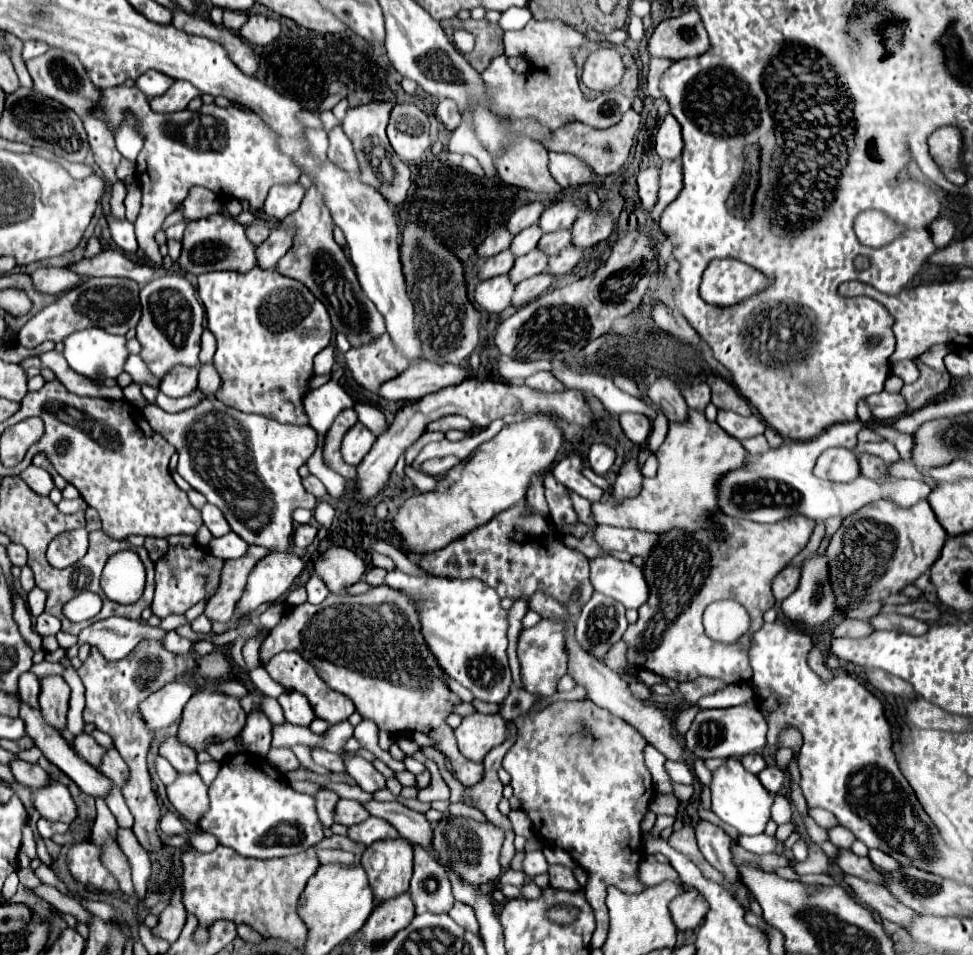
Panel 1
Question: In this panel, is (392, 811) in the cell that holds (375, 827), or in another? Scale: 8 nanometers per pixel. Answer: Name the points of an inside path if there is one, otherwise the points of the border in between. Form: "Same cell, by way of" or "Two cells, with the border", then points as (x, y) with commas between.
Two cells, with the border (369, 815), (383, 818), (390, 822), (390, 824), (393, 824), (401, 834), (401, 837)

